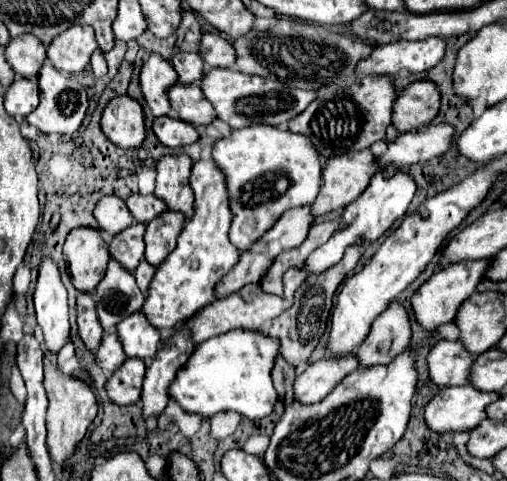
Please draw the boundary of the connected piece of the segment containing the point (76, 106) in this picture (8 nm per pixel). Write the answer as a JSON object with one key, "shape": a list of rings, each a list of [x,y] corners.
{"shape":[[[48,60],[40,68],[38,84],[40,84],[40,104],[32,114],[26,116],[26,120],[30,124],[38,126],[40,132],[46,132],[46,134],[48,132],[74,134],[80,128],[84,114],[88,110],[88,96],[86,96],[84,86],[80,86],[80,82],[76,82],[74,78],[68,78],[62,72],[58,72]]]}

